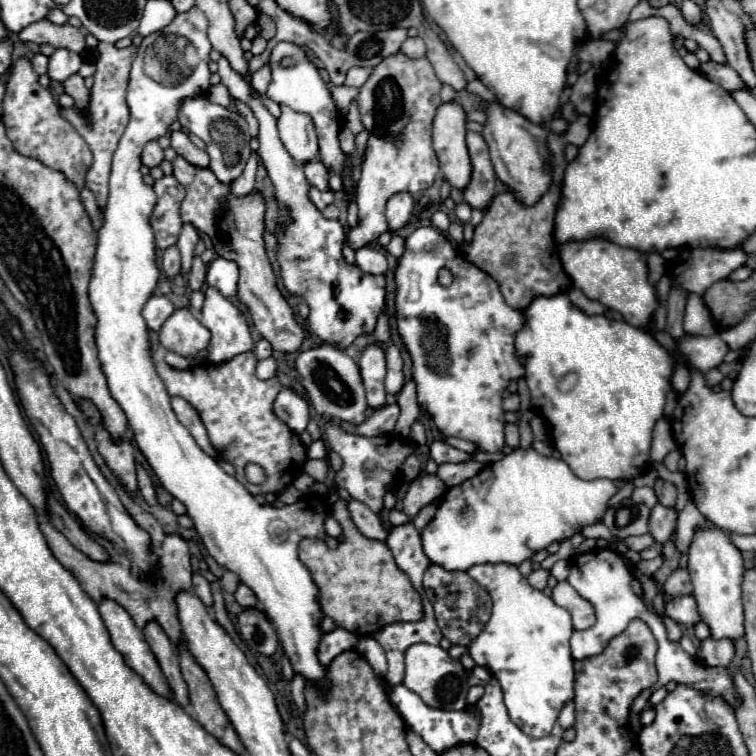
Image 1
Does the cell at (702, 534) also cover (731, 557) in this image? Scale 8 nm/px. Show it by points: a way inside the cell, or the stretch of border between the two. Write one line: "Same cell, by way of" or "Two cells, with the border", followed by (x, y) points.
Same cell, by way of (718, 543)

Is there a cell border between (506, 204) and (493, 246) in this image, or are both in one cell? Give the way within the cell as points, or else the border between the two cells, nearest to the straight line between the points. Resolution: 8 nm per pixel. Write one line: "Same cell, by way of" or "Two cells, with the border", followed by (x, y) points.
Same cell, by way of (508, 226)

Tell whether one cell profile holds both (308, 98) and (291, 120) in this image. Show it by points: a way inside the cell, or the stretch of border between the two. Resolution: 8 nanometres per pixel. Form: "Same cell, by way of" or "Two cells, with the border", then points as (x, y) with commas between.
Two cells, with the border (280, 104), (295, 111), (306, 113), (310, 115), (310, 118), (313, 118), (318, 135), (319, 159)

